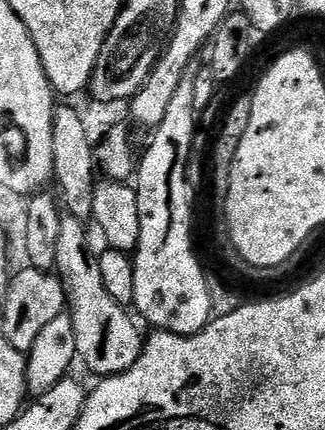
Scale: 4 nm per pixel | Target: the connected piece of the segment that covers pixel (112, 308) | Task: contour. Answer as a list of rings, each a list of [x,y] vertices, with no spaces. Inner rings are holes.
[[[64,214],[61,221],[61,238],[57,240],[57,261],[55,262],[55,271],[67,295],[67,307],[73,321],[73,337],[77,337],[75,353],[81,363],[95,374],[95,377],[120,375],[137,361],[137,357],[143,351],[145,339],[142,334],[139,336],[139,331],[135,328],[136,320],[134,318],[131,320],[127,316],[128,308],[122,303],[113,301],[113,297],[109,297],[105,284],[101,282],[99,260],[96,252],[91,252],[91,247],[87,244],[87,231],[83,227],[86,227],[84,220],[76,219],[74,215]]]

